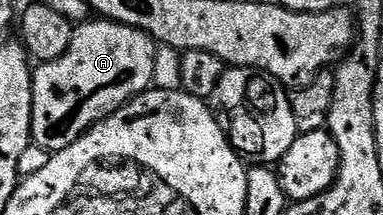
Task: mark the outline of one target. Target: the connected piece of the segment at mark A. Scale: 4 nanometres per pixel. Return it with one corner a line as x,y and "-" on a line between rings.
92,18
85,24
78,25
75,33
73,34
73,42
69,42
69,50
61,58
56,60
48,60
40,63
38,67
34,69
31,81
33,82
33,114
31,115
31,138
34,147
37,149
44,148
44,153
54,154
65,150
73,142
77,142
79,136
83,136
94,124
99,123
104,116
112,116
112,114
122,108
123,105
134,98
134,96
140,96
141,93
148,91
153,84
153,66
155,65
155,58
157,55
157,45
146,32
137,30
136,28
130,28
124,24
119,24
115,20
104,20
102,18

